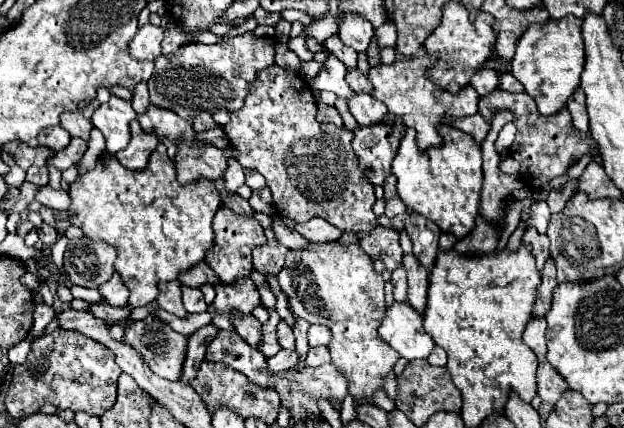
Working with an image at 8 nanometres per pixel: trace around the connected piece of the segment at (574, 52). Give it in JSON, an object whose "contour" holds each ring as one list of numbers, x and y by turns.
{"contour":[[564,16,560,20,548,20,546,24,534,24,518,40,516,54,512,58,512,74,524,86,524,90,536,100,540,114,556,114,566,100,580,86,580,74,584,68,584,40,582,20,576,16]]}

